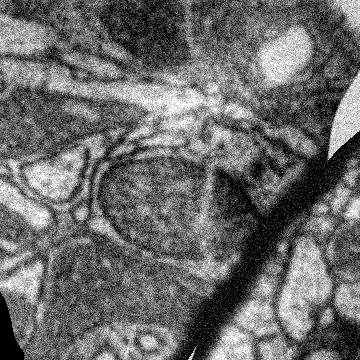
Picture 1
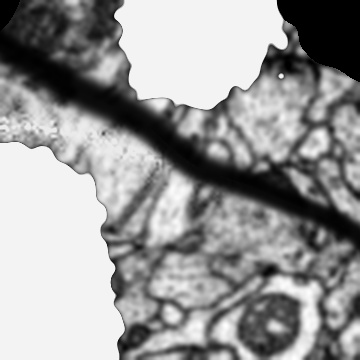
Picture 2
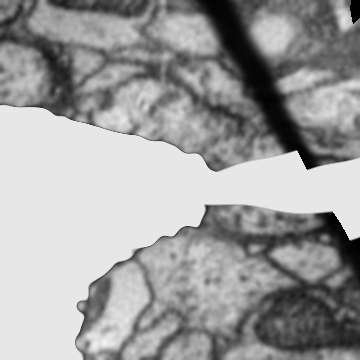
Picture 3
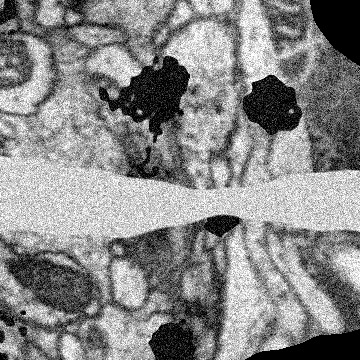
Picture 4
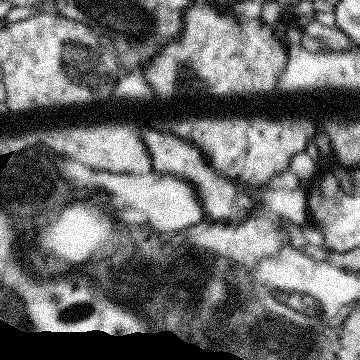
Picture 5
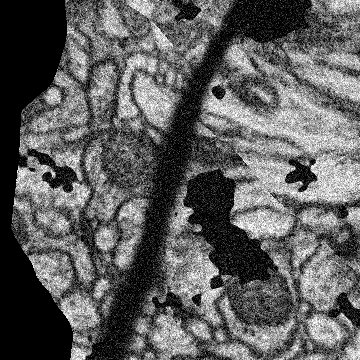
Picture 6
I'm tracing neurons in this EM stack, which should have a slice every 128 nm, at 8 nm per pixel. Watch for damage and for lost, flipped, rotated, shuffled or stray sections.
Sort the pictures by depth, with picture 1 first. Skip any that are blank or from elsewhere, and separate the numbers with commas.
1, 5, 3, 4, 2, 6

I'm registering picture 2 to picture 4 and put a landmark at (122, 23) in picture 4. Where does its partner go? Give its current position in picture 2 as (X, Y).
(148, 283)

